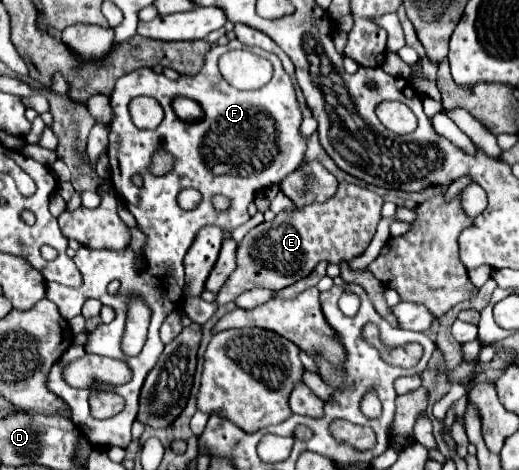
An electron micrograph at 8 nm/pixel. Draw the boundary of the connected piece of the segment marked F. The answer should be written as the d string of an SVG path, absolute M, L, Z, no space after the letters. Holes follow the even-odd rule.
M231 40L227 46L215 44L203 62L203 68L195 76L179 76L177 80L169 80L165 74L157 74L151 68L139 68L135 72L129 72L121 80L117 80L115 90L111 94L111 108L113 108L113 120L109 124L109 168L111 168L111 180L117 190L117 194L123 198L125 206L129 212L135 216L137 228L147 236L145 246L141 250L143 256L133 256L133 250L127 246L119 252L105 252L105 250L89 250L89 248L79 248L73 262L79 268L83 276L83 284L79 288L67 288L63 284L51 284L47 282L47 292L45 298L55 302L63 318L73 318L81 314L81 308L85 300L95 298L105 306L111 306L115 310L115 320L113 324L101 324L87 336L87 344L71 344L67 352L55 362L47 376L47 388L61 400L65 400L71 406L73 412L73 422L75 426L83 428L83 436L93 444L93 446L121 446L127 448L131 442L131 424L135 422L139 409L139 395L147 372L155 366L155 360L161 356L161 339L159 330L163 320L175 312L181 304L183 298L183 288L185 288L185 274L183 274L183 256L193 244L199 228L207 224L221 226L223 230L229 232L227 238L231 238L231 232L245 224L249 220L247 206L249 202L255 200L255 196L273 184L279 184L287 174L299 168L299 164L305 160L305 150L309 138L301 134L301 108L297 102L295 86L289 78L289 74L283 70L281 60L265 52L261 48L253 48L255 54L267 58L275 66L275 76L271 78L269 84L265 84L259 90L253 92L243 92L237 88L231 88L219 68L217 60L223 52L235 50L235 48L245 48L239 40ZM135 96L153 96L165 110L163 122L155 130L141 130L131 122L129 116L129 102ZM173 96L187 96L195 102L201 104L203 108L203 118L197 122L185 122L179 120L177 114L171 108L171 98ZM155 150L167 150L175 156L175 168L167 176L153 176L149 174L147 166ZM133 174L143 174L143 186L133 184ZM183 188L195 188L203 194L203 202L195 210L181 210L175 202L175 196ZM213 196L225 196L229 198L229 208L225 212L215 210L213 206ZM137 260L143 260L139 266ZM111 280L121 282L121 294L109 296L107 294L107 284ZM155 284L161 284L165 293L155 293ZM127 294L137 294L141 296L153 310L151 316L151 326L147 334L147 342L140 354L134 357L126 357L119 344L123 336L123 326L125 326L125 296ZM83 354L103 354L109 358L119 358L127 362L127 366L133 372L133 378L127 384L121 386L111 386L111 384L97 384L95 389L71 388L65 384L65 380L59 380L59 368L67 366L71 360L81 358ZM91 390L101 390L115 392L125 400L123 410L109 418L109 420L89 420L89 396Z

